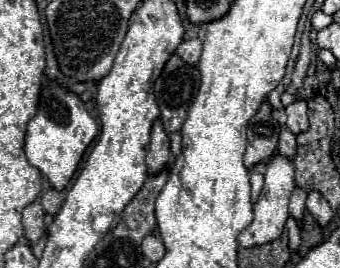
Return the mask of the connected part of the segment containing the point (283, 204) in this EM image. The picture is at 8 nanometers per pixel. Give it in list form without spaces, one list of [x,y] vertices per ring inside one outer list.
[[[277,155],[275,159],[271,159],[271,163],[267,165],[267,171],[265,171],[265,185],[263,185],[263,191],[257,199],[257,203],[253,205],[253,223],[243,229],[237,237],[239,245],[241,247],[257,247],[257,245],[263,245],[263,243],[269,243],[269,241],[275,241],[281,237],[283,229],[285,229],[285,221],[289,217],[289,197],[295,189],[295,169],[291,165],[289,159],[285,159],[283,155]]]

